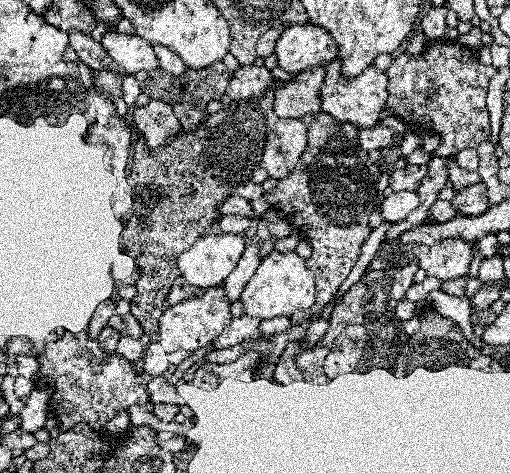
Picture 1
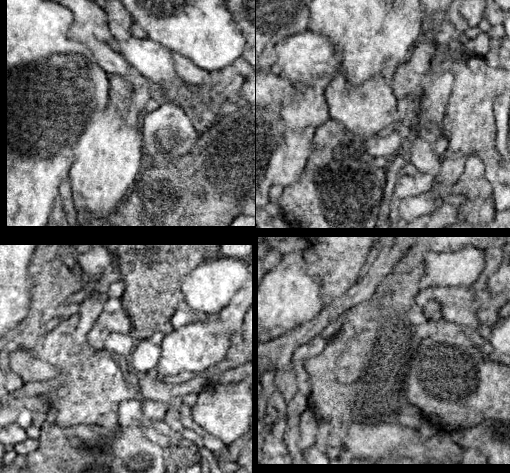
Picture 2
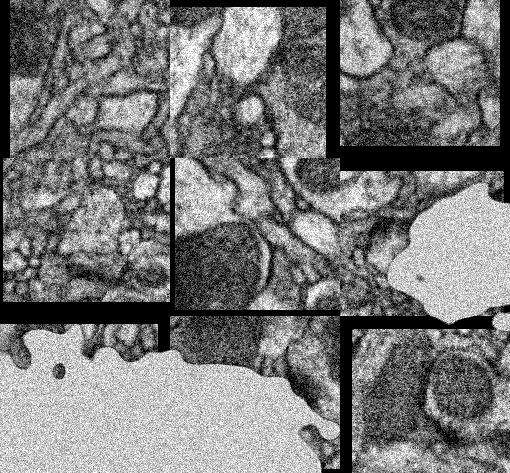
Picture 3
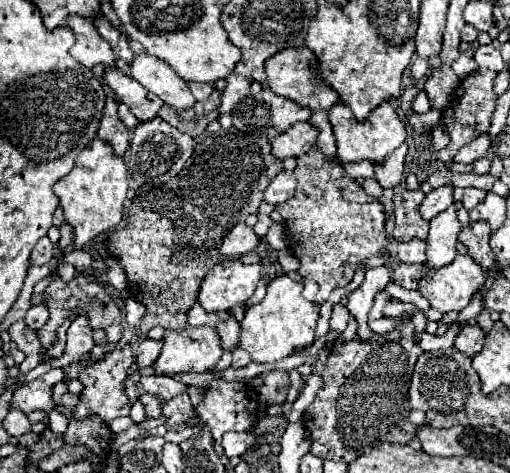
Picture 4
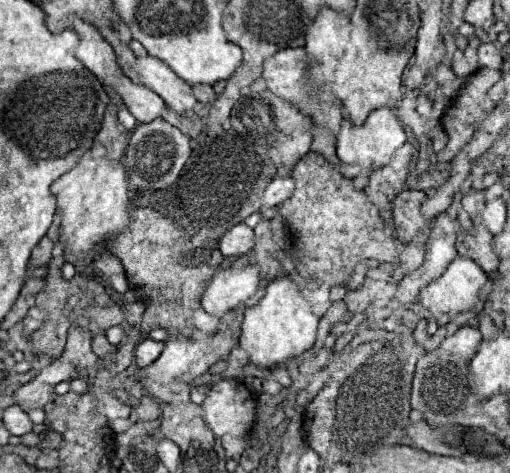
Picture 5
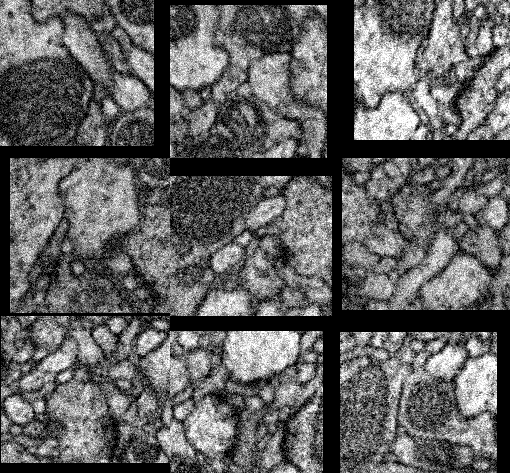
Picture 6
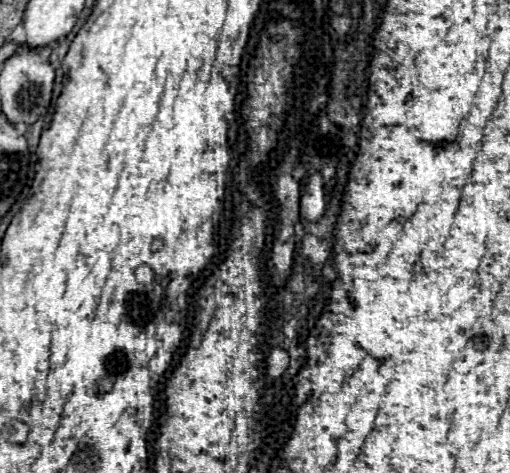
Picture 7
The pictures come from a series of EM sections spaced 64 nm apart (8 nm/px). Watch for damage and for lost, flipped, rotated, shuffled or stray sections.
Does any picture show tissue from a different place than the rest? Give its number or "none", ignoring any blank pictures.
7

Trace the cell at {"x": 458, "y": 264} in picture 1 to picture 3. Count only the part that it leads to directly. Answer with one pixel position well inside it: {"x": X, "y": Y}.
{"x": 133, "y": 114}

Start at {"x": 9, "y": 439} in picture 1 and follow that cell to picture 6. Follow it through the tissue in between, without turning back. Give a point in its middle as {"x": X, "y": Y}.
{"x": 20, "y": 412}

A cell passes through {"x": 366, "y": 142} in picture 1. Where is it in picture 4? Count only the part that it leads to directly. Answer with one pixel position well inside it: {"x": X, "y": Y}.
{"x": 389, "y": 173}

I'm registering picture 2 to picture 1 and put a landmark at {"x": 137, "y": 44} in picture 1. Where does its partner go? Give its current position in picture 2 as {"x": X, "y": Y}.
{"x": 149, "y": 47}

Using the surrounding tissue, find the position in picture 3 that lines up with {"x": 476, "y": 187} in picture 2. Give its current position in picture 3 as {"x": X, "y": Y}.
{"x": 151, "y": 30}

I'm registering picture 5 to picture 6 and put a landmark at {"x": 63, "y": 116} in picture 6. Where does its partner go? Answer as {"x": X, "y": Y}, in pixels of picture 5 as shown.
{"x": 79, "y": 128}

